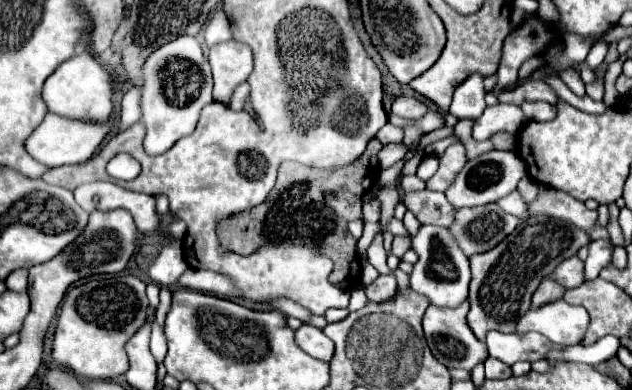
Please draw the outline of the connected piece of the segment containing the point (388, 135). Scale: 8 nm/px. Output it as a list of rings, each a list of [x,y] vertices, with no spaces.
[[[386,123],[378,133],[376,133],[378,141],[382,145],[388,145],[388,143],[400,143],[402,141],[402,129],[400,127],[394,127],[392,123]]]

